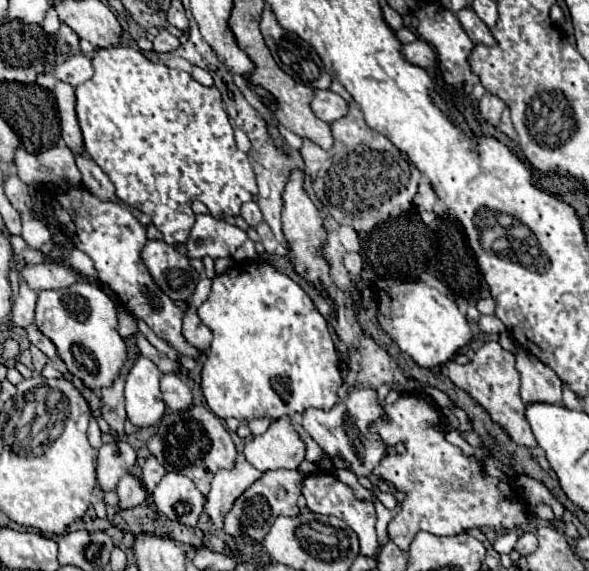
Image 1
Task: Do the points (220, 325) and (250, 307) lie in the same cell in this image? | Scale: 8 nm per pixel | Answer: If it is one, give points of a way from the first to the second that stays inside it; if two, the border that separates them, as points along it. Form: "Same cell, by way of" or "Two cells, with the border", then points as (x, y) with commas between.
Same cell, by way of (238, 321)

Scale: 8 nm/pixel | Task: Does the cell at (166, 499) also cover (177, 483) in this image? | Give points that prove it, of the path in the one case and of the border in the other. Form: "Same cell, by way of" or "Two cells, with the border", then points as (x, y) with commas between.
Same cell, by way of (168, 491)

